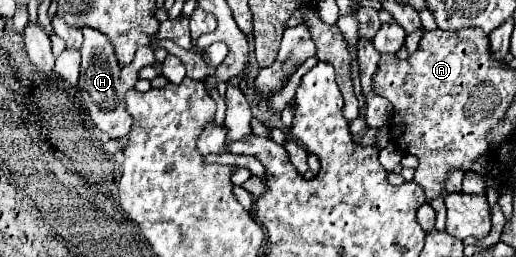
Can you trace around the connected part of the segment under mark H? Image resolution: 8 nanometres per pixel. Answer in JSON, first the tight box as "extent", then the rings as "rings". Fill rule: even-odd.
{"extent":[73,27,161,139],"rings":[[[83,27],[81,31],[85,41],[81,47],[81,71],[79,71],[79,81],[73,97],[83,107],[83,117],[87,119],[87,123],[93,123],[107,139],[125,137],[131,131],[131,115],[127,115],[125,111],[125,93],[127,89],[133,89],[133,85],[137,83],[139,69],[153,63],[153,67],[159,67],[161,71],[161,63],[154,63],[157,62],[154,52],[151,46],[146,45],[137,50],[130,65],[121,68],[107,35],[91,27]]]}

